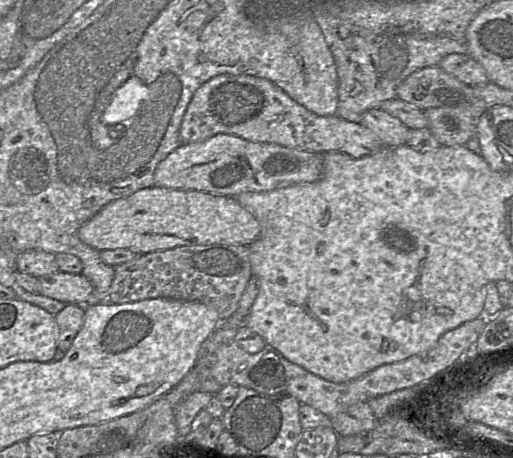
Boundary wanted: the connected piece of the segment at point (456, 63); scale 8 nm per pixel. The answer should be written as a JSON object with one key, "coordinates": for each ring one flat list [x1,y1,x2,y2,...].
{"coordinates":[[467,54,447,55,437,66,468,86,489,82,484,68]]}

